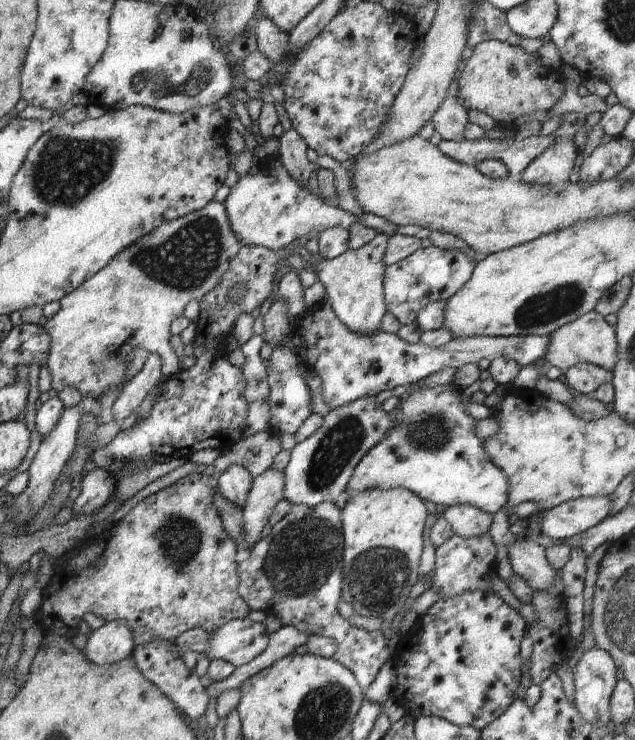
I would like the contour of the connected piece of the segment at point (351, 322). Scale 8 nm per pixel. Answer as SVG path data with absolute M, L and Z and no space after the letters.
M377 234L367 245L359 249L348 249L344 254L333 259L320 259L310 255L308 266L315 272L318 281L326 288L326 300L331 304L336 316L358 334L380 331L382 316L386 314L383 276L383 261L388 236Z

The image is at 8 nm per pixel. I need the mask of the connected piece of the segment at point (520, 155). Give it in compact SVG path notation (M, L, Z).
M538 135L521 141L490 140L485 137L475 141L458 142L442 139L437 147L448 158L473 167L480 161L499 160L506 165L510 176L516 176L554 144L554 135Z

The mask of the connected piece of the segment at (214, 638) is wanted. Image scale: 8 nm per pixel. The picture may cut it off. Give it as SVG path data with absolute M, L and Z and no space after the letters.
M234 619L211 633L207 657L227 660L241 667L252 662L268 646L271 633L263 623L245 619Z

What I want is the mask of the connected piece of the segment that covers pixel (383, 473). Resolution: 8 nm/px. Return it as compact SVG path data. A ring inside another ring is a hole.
M452 384L440 385L435 388L421 390L419 385L402 397L401 403L393 413L393 429L390 431L390 434L382 440L382 442L379 442L374 446L374 448L371 448L368 451L368 454L363 456L362 460L360 460L356 465L356 468L353 470L345 488L345 491L348 492L348 494L354 496L367 490L390 490L396 487L404 487L411 490L414 494L417 494L422 500L430 500L430 502L434 502L434 504L437 504L439 508L455 507L458 505L472 505L493 515L508 506L509 480L506 478L506 475L488 458L483 447L484 438L479 438L474 432L476 420L468 416L468 414L465 414L468 404L464 405L460 403L461 391L459 390L459 393L456 393L451 390L451 386Z

